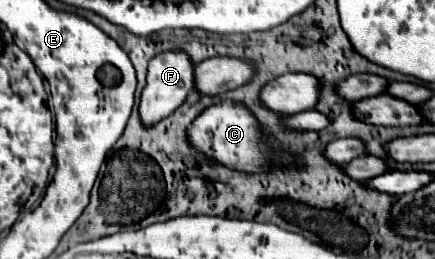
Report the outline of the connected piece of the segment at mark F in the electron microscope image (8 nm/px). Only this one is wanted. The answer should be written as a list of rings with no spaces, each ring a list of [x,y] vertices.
[[[167,50],[155,58],[151,58],[147,68],[147,84],[141,94],[141,106],[139,114],[143,124],[151,126],[163,118],[167,118],[173,110],[181,106],[181,102],[187,98],[187,94],[195,88],[195,66],[187,54],[181,50]]]

